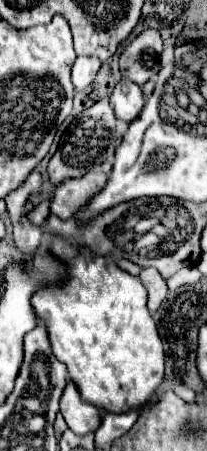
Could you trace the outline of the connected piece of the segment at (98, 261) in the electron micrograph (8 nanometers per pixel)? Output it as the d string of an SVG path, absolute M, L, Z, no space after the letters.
M59 237L51 241L49 249L51 253L57 253L55 257L59 257L61 261L69 265L69 281L65 285L53 285L53 287L37 291L31 303L37 317L45 319L53 355L67 365L69 377L77 385L75 387L71 381L67 383L61 397L61 413L73 433L87 435L87 433L95 433L101 427L99 409L107 413L127 413L131 409L143 409L145 403L149 403L149 399L155 395L165 375L163 373L165 371L163 341L147 309L147 291L143 289L143 283L139 281L139 277L133 277L121 271L115 265L115 259L111 255L105 255L105 257L97 255L89 247L79 247Z

